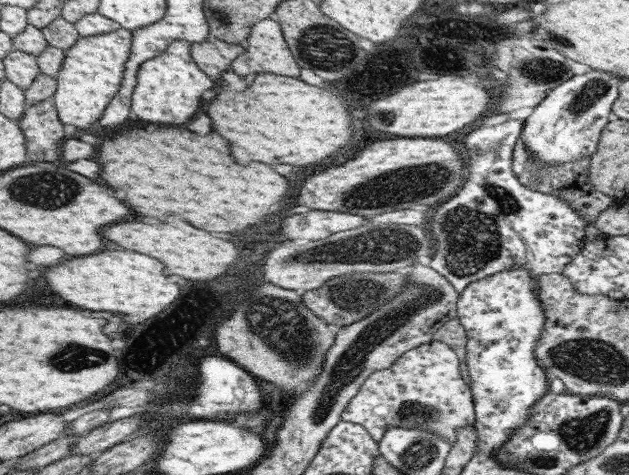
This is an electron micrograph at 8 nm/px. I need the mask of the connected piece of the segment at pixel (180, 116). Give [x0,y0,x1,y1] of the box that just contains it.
[132,40,214,126]

